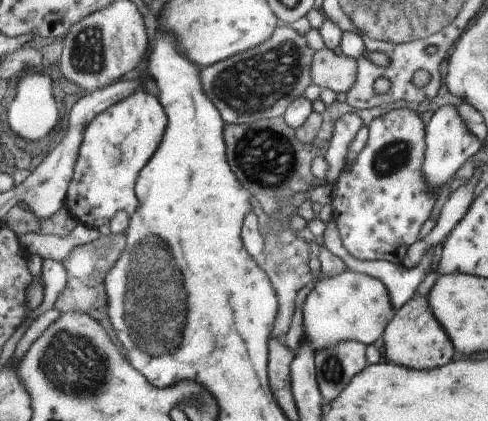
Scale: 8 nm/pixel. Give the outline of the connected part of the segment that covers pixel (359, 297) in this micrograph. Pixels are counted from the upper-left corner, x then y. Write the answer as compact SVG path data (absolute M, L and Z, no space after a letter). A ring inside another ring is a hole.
M348 269L335 276L321 277L305 297L304 335L315 351L346 340L358 340L366 345L376 343L396 312L391 291L380 278Z

